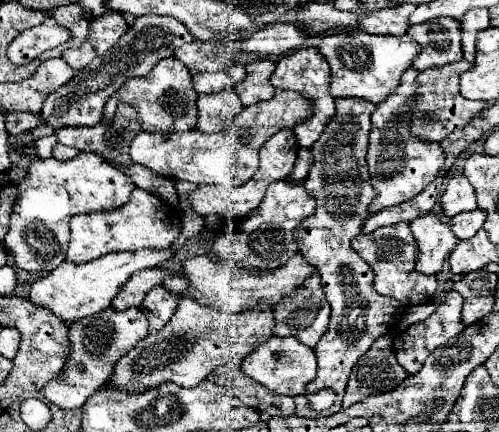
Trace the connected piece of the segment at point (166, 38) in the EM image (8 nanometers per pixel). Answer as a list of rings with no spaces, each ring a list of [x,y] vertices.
[[[139,16],[113,50],[95,58],[85,70],[77,72],[67,86],[49,94],[41,108],[45,122],[53,128],[99,124],[107,98],[115,94],[127,78],[145,76],[159,60],[173,56],[173,50],[187,42],[193,42],[193,34],[189,34],[183,22],[177,22],[171,16]]]

